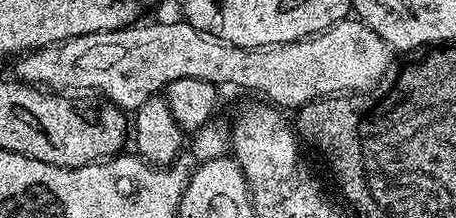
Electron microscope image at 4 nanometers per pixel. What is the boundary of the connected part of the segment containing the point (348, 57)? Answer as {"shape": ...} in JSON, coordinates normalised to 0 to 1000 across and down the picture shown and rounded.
{"shape":[[[759,83],[739,110],[726,115],[715,147],[700,147],[693,165],[675,165],[669,183],[649,183],[636,202],[605,202],[592,220],[526,220],[513,202],[500,202],[487,183],[474,183],[467,165],[456,165],[452,147],[428,138],[428,119],[404,101],[384,110],[357,110],[351,101],[333,101],[336,110],[318,110],[320,101],[303,101],[281,128],[254,128],[241,147],[211,147],[208,156],[182,156],[173,174],[156,174],[143,183],[134,202],[116,202],[107,220],[83,220],[77,239],[59,239],[53,257],[35,280],[37,349],[35,362],[48,385],[70,385],[92,413],[105,413],[127,431],[158,427],[158,404],[197,404],[204,422],[224,422],[230,436],[228,454],[237,472],[250,477],[268,505],[296,505],[305,486],[314,486],[314,468],[322,468],[322,450],[346,436],[375,376],[384,376],[393,358],[445,358],[445,376],[463,376],[478,394],[491,385],[513,385],[520,404],[539,404],[546,422],[566,422],[572,450],[579,450],[588,472],[605,486],[610,500],[649,505],[678,459],[695,459],[702,440],[735,440],[741,431],[809,431],[820,417],[818,399],[851,339],[860,335],[862,271],[866,243],[853,216],[849,193],[840,193],[840,174],[831,174],[831,156],[822,156],[822,138],[814,138],[805,115],[794,110],[781,83]]]}

